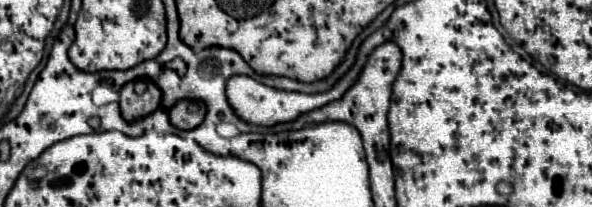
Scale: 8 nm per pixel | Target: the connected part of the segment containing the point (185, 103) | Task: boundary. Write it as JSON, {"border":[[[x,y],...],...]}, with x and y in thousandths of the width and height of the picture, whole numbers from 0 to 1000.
{"border":[[[304,483],[287,522],[287,589],[304,628],[324,628],[341,599],[348,502],[341,483]]]}

